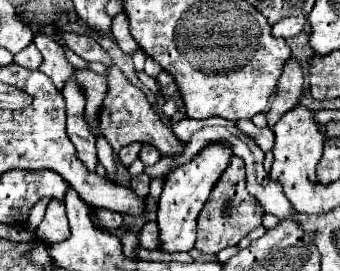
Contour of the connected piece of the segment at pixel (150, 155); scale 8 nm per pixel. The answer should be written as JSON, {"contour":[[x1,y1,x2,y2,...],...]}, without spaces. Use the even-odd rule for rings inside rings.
{"contour":[[143,144,143,148,141,148,141,152,139,152,139,160,145,164,145,166,153,166,157,160,161,158,161,154,153,148,153,146,147,146,147,144]]}

